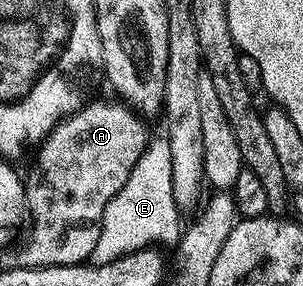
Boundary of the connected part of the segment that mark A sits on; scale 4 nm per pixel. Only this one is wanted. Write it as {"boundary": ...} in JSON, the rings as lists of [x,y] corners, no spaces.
{"boundary":[[[96,101],[88,102],[79,111],[74,111],[72,115],[67,116],[66,119],[62,119],[61,122],[47,134],[47,138],[38,144],[37,152],[39,151],[39,156],[36,157],[35,164],[31,167],[31,172],[25,175],[29,227],[32,227],[31,243],[18,248],[19,263],[36,263],[38,267],[78,267],[86,264],[88,260],[90,260],[93,247],[97,243],[98,235],[101,233],[102,213],[106,207],[106,203],[123,187],[126,179],[130,175],[130,171],[134,169],[139,157],[148,147],[149,134],[147,135],[147,127],[143,124],[146,122],[144,122],[136,112],[119,101],[114,101],[115,103],[95,102]]]}

